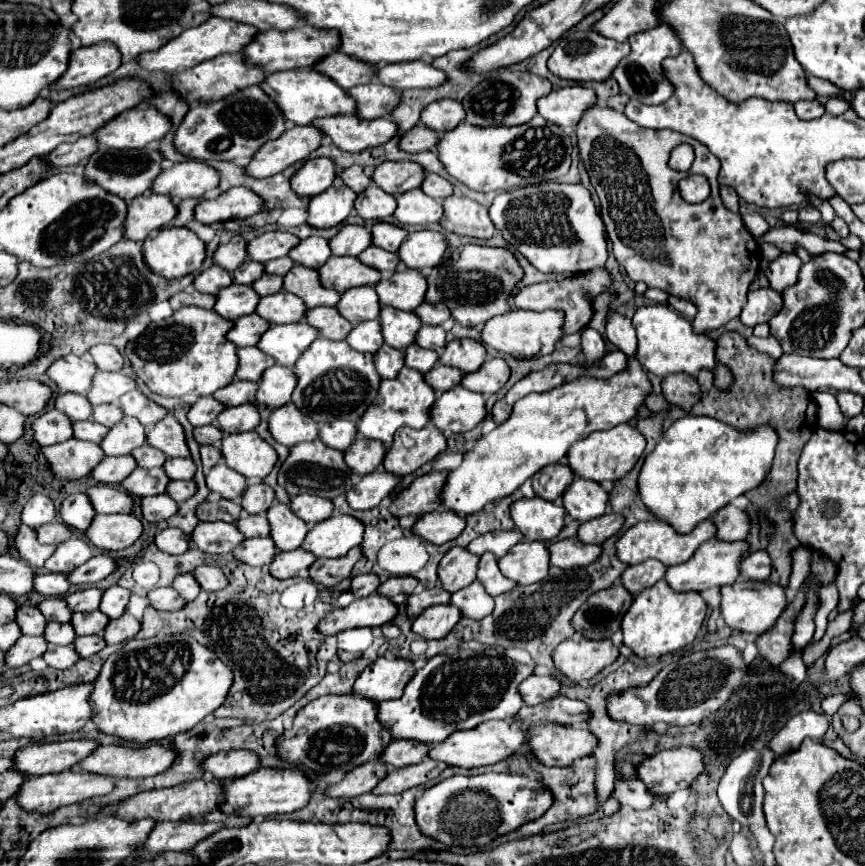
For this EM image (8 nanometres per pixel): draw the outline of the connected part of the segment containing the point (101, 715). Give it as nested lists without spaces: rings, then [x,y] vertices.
[[[186,633],[130,639],[114,651],[92,691],[92,721],[104,733],[148,743],[190,731],[226,701],[234,673],[216,653]]]

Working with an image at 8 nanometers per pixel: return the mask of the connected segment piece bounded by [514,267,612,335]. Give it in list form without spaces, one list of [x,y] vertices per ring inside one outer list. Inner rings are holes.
[[[606,267],[600,269],[592,269],[588,273],[576,273],[572,277],[560,279],[560,281],[546,281],[546,283],[536,283],[536,285],[528,285],[522,287],[516,295],[514,295],[514,305],[518,309],[530,309],[530,311],[546,311],[546,309],[562,309],[566,313],[566,321],[564,321],[564,333],[576,333],[582,327],[586,327],[594,315],[592,303],[594,299],[604,293],[606,289],[610,289],[612,285],[612,277],[608,273]]]

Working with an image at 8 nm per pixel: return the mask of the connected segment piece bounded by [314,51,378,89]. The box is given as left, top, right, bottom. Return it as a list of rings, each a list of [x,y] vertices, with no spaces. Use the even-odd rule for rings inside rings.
[[[340,51],[324,57],[324,61],[320,61],[314,69],[324,73],[326,77],[332,77],[332,81],[336,81],[344,89],[370,83],[378,73],[376,65],[364,65],[364,61],[356,61],[354,57],[344,57],[344,53]]]

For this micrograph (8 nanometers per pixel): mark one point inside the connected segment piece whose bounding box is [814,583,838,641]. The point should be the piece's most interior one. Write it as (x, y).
(828, 597)

